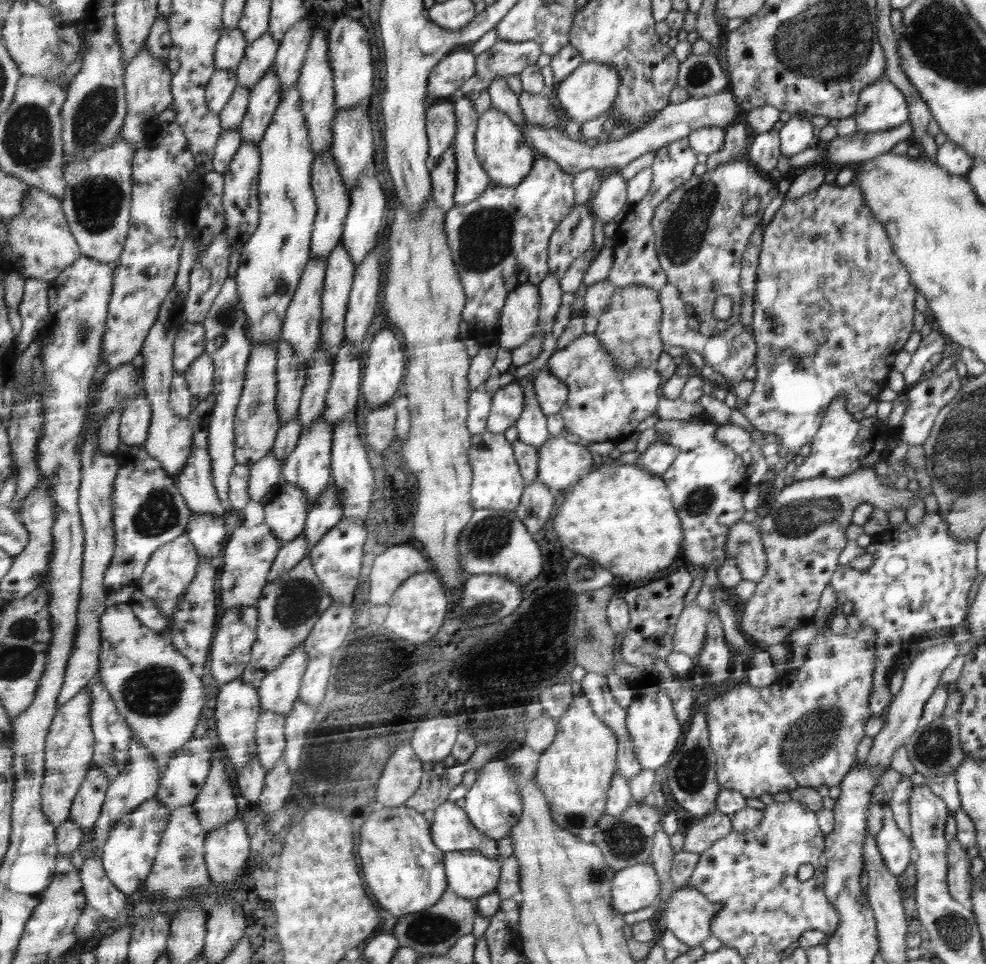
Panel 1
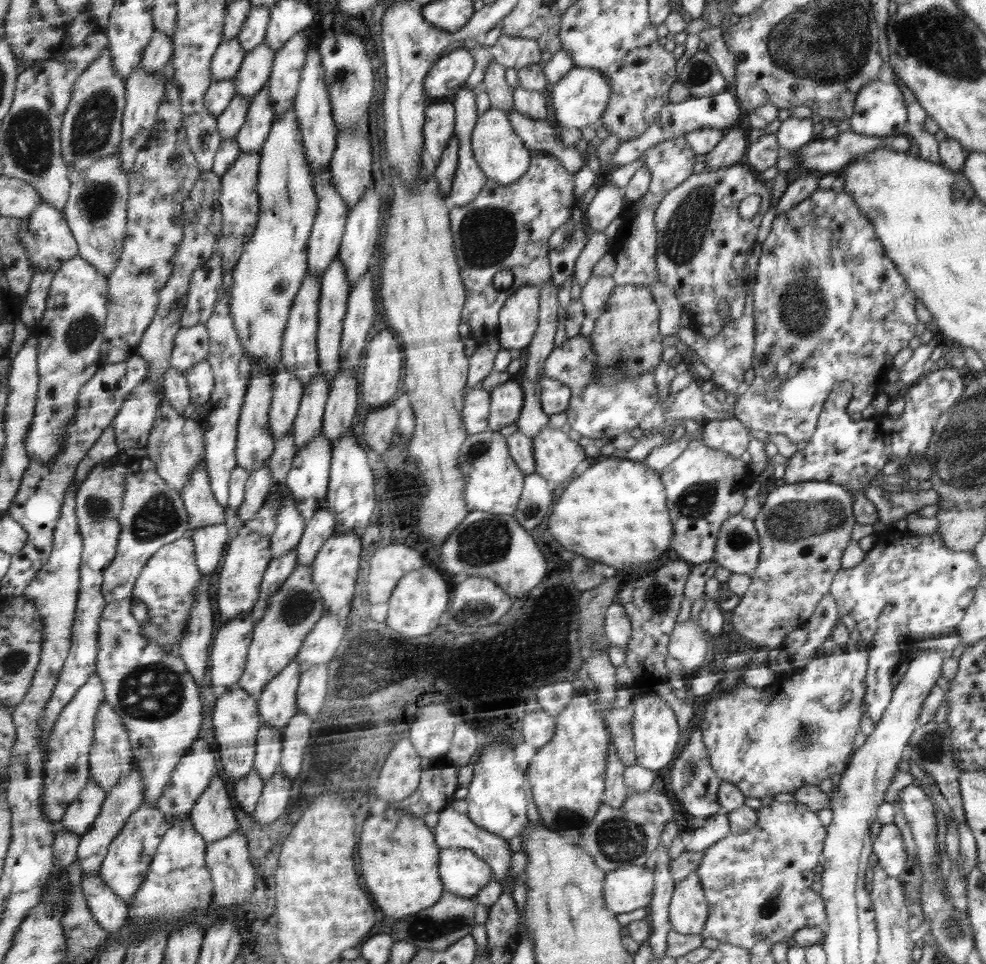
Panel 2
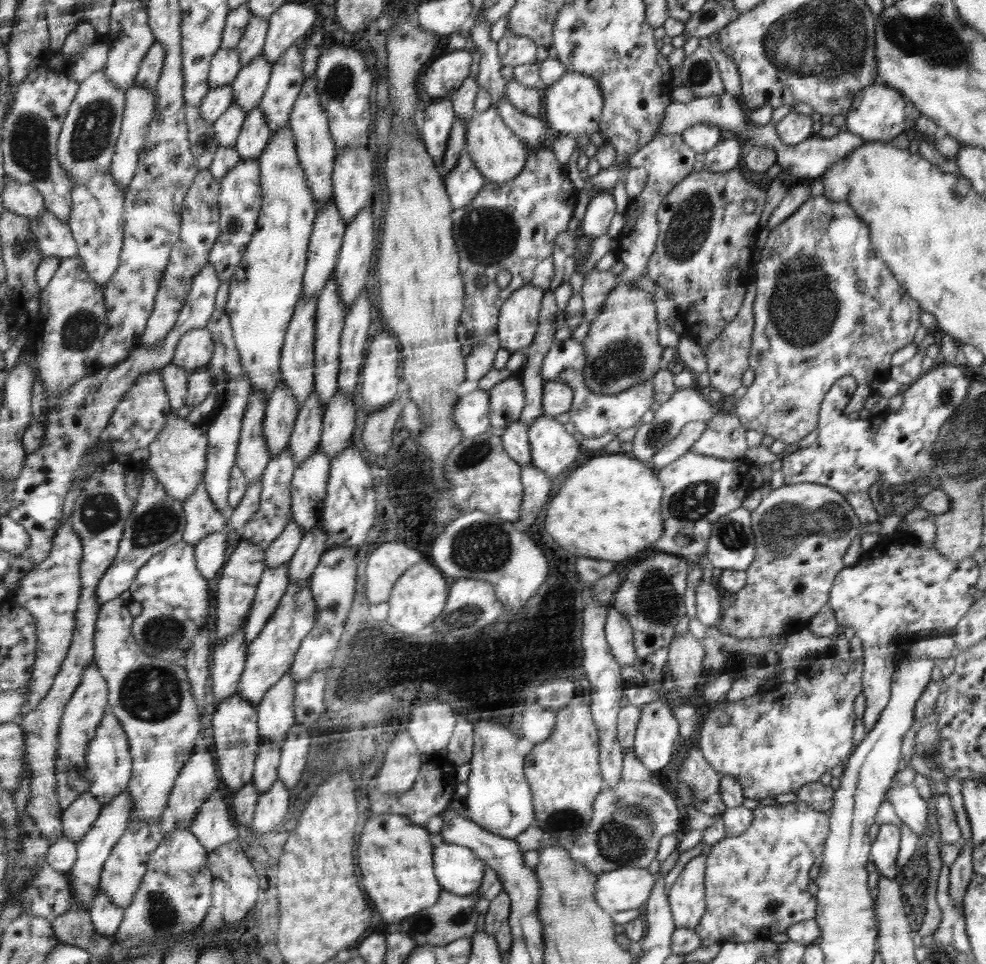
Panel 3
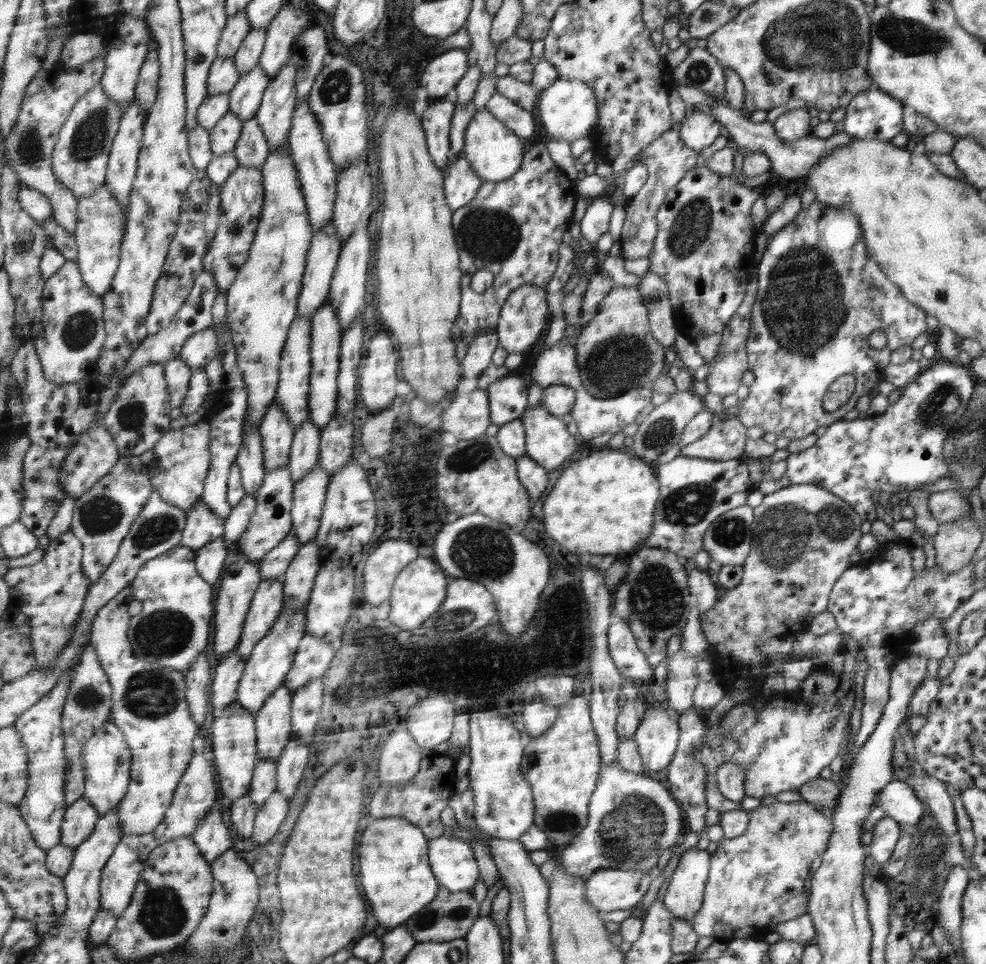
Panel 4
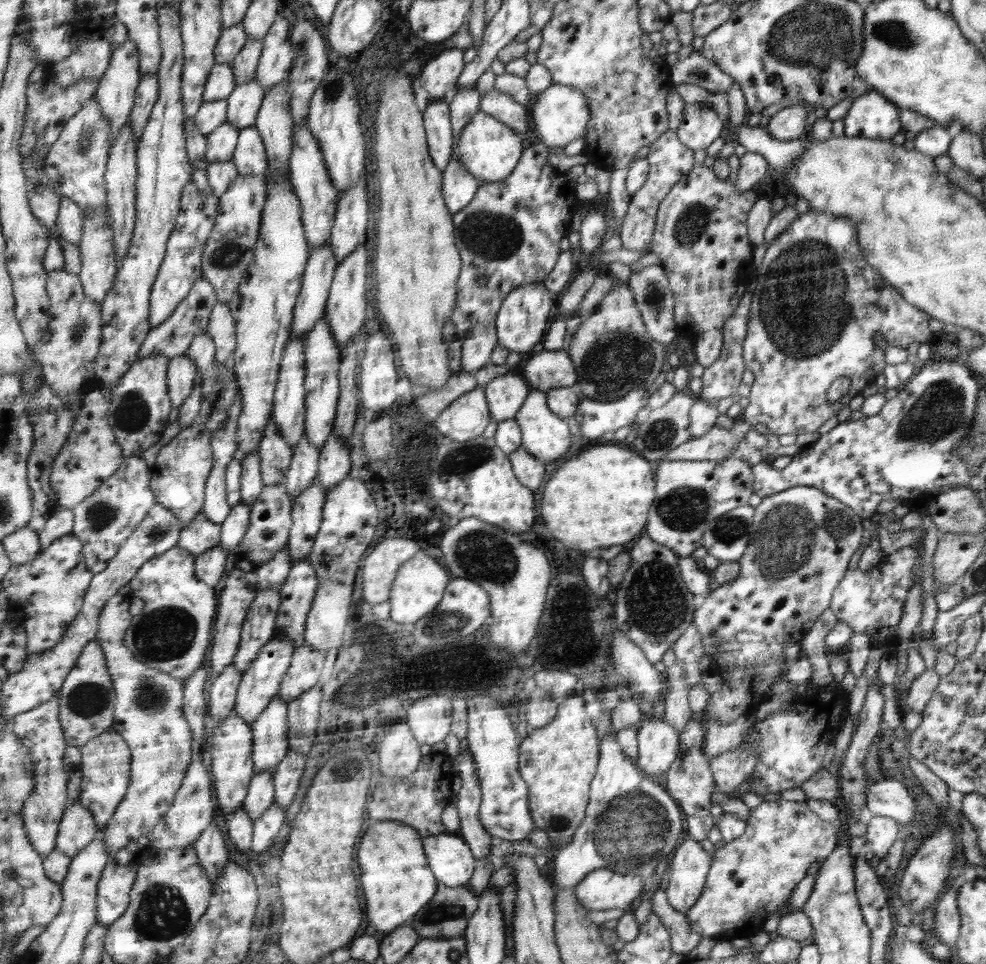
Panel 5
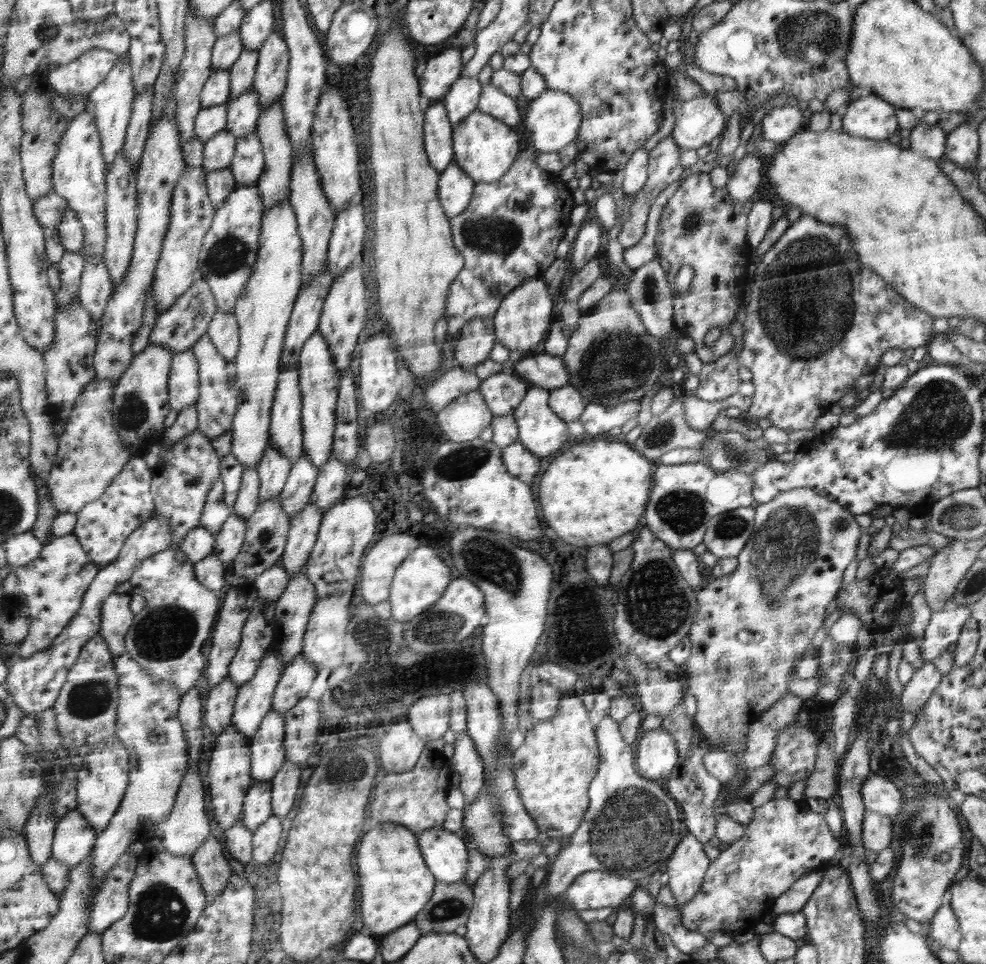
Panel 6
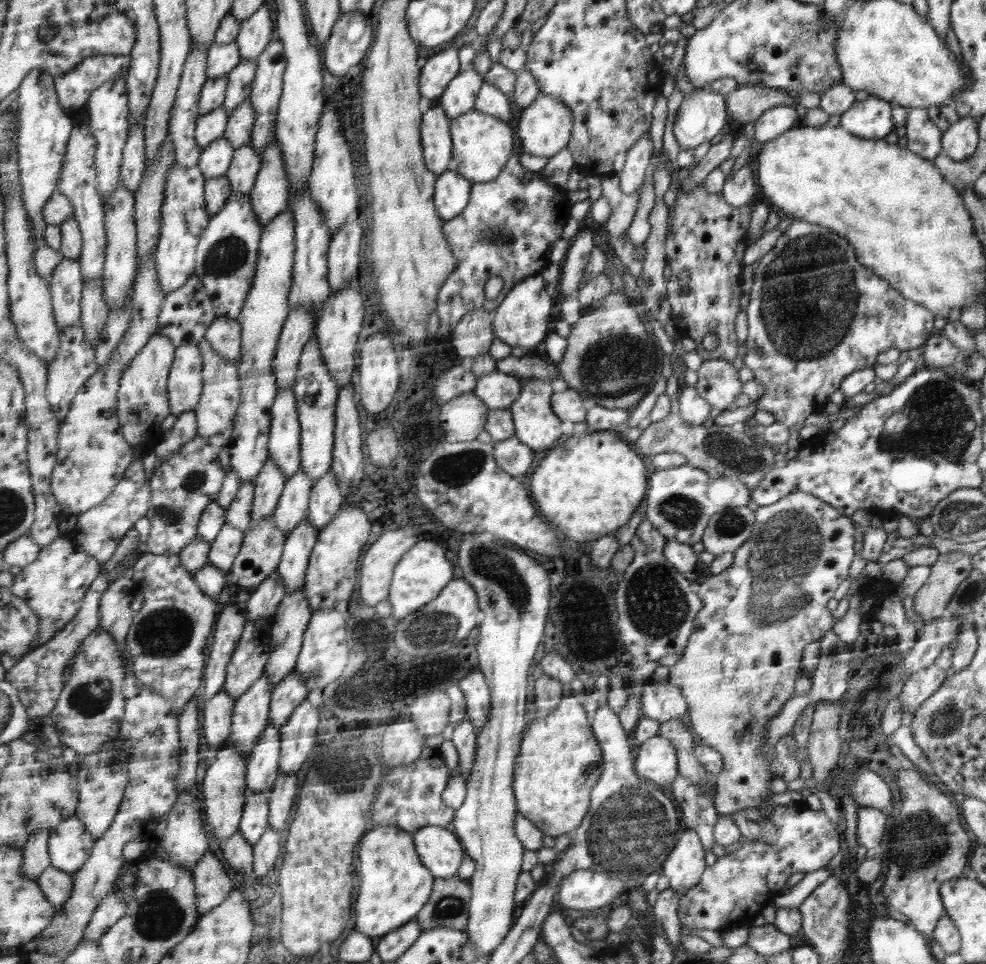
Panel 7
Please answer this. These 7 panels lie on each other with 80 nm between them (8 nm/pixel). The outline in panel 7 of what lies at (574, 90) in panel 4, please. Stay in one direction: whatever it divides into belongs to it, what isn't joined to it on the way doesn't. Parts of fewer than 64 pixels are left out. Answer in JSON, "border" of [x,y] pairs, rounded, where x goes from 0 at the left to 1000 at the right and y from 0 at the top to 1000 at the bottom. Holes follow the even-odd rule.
{"border":[[[548,98],[527,118],[523,139],[526,139],[530,158],[544,162],[559,163],[576,151],[582,133],[579,111],[559,98]]]}

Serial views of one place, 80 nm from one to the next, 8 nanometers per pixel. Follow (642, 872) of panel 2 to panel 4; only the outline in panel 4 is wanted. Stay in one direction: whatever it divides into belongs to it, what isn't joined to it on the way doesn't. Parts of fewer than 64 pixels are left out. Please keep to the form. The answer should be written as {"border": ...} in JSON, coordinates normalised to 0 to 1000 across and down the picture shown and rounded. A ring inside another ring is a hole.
{"border":[[[609,901],[595,916],[595,934],[610,946],[648,940],[658,923],[662,906],[650,902]]]}

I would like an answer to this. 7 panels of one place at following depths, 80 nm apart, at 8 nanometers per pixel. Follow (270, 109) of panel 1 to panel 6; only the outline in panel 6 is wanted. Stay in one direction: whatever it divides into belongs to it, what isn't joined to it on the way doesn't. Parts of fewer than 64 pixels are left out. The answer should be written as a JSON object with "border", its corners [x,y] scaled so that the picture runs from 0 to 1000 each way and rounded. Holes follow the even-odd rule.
{"border":[[[260,136],[240,144],[238,161],[232,174],[238,184],[238,195],[258,193],[270,174],[266,145]]]}

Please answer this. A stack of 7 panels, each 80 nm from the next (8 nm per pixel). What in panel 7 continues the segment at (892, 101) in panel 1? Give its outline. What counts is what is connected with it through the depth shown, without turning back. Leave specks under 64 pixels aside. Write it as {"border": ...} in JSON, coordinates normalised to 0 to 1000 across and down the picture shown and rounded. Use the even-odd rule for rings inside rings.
{"border":[[[883,99],[876,105],[868,104],[852,122],[851,130],[869,142],[897,144],[907,133],[901,105]]]}

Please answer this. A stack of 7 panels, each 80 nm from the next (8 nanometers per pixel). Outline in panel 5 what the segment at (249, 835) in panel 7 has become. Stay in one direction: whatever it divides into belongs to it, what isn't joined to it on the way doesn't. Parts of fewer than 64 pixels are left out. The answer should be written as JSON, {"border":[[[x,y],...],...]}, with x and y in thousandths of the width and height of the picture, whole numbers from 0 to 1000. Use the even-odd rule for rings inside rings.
{"border":[[[274,800],[259,802],[255,808],[254,818],[251,821],[251,828],[246,832],[245,839],[252,841],[254,851],[262,852],[278,832],[278,805]]]}

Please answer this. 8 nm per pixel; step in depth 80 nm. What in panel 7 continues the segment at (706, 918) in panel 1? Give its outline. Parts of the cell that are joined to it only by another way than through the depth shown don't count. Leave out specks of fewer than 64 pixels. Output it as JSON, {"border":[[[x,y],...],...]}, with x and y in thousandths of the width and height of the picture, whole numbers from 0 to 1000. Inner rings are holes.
{"border":[[[698,859],[690,868],[689,876],[681,882],[680,888],[669,906],[680,914],[680,922],[694,929],[702,923],[713,911],[716,905],[714,893],[715,882],[705,861]]]}

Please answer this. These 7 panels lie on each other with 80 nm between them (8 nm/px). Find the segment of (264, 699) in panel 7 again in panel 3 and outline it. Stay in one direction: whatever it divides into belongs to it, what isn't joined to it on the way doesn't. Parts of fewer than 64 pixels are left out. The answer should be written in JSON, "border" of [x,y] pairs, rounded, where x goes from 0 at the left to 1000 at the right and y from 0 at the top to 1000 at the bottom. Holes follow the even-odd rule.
{"border":[[[309,602],[309,604],[294,603],[283,624],[283,631],[268,648],[267,656],[251,670],[249,693],[241,709],[241,719],[246,721],[246,724],[251,724],[253,728],[258,729],[260,734],[280,707],[293,697],[307,662],[319,651],[323,638],[314,607],[313,602]]]}

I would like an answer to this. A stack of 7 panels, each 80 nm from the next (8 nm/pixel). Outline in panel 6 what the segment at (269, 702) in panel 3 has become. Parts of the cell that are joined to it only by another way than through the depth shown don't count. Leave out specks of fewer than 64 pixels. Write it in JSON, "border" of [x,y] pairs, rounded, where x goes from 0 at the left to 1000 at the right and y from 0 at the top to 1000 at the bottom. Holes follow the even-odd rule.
{"border":[[[276,734],[254,769],[258,812],[276,811],[291,788],[290,746],[287,743],[288,740]]]}

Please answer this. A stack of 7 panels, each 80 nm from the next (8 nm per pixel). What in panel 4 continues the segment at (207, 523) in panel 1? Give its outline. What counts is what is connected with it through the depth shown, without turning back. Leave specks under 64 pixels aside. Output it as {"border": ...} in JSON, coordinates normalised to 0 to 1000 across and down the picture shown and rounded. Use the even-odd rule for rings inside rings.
{"border":[[[224,556],[199,571],[198,582],[201,594],[211,604],[218,605],[223,600],[230,577],[230,567],[231,564]]]}

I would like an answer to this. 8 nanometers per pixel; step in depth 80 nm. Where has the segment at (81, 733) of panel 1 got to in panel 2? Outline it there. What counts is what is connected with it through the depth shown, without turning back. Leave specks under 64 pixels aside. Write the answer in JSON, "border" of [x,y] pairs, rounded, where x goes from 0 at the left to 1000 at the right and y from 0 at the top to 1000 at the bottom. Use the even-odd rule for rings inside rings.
{"border":[[[96,697],[80,714],[60,741],[47,777],[44,841],[53,854],[61,855],[69,836],[85,820],[91,806],[91,776],[96,768],[96,745],[106,726],[105,711]]]}

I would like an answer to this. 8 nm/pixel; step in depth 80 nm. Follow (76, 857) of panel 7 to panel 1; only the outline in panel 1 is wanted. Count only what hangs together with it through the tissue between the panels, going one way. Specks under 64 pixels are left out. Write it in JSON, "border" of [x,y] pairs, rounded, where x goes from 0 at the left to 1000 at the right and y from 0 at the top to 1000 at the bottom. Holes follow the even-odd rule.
{"border":[[[93,790],[85,811],[74,830],[69,852],[81,855],[86,865],[91,863],[101,848],[112,814],[108,804],[101,800],[99,794],[95,794]]]}

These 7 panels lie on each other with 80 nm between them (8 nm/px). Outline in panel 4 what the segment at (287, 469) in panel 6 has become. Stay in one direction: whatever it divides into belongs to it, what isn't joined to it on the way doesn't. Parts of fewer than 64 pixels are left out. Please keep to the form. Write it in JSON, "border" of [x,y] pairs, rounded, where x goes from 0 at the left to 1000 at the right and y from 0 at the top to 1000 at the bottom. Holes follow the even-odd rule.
{"border":[[[278,417],[268,430],[263,449],[267,455],[268,483],[271,490],[277,490],[285,483],[291,483],[295,473],[295,462],[299,454],[298,442],[292,430]]]}

